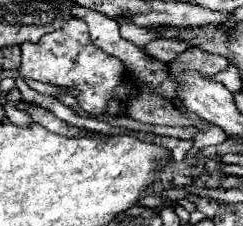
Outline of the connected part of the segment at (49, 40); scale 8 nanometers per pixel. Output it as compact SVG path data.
M68 20L58 32L50 32L46 36L42 36L42 40L38 44L22 44L22 66L20 66L20 74L24 78L34 78L38 82L46 82L52 86L64 86L64 88L76 88L80 94L76 96L78 106L90 114L106 114L108 104L114 100L114 90L124 82L126 78L126 68L124 64L116 58L106 54L104 50L96 48L90 40L88 34L88 26L84 20Z

